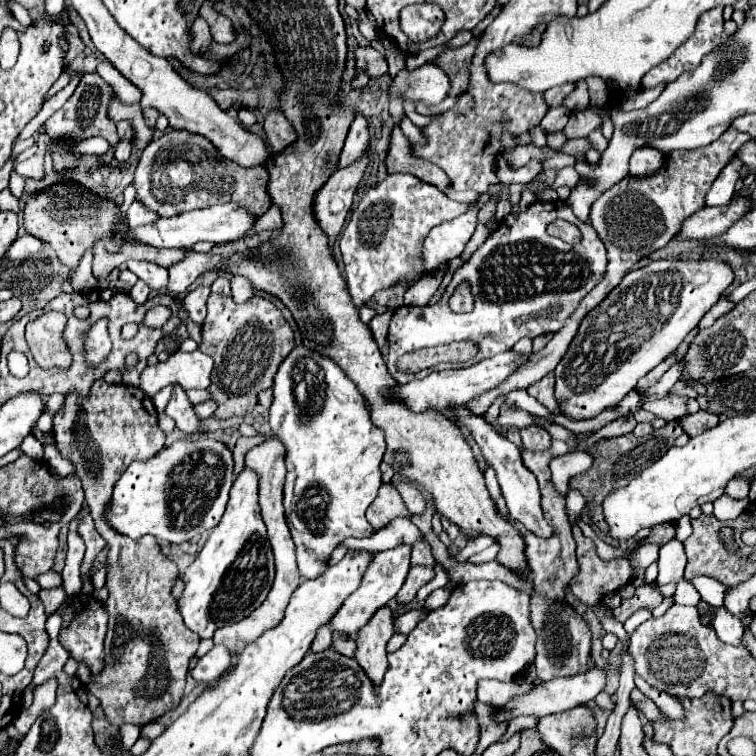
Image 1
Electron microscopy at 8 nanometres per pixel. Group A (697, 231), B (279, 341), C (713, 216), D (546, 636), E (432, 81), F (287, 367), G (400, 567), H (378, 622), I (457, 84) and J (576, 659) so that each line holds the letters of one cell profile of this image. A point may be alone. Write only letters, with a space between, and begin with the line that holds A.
A C
B
D J
E
F
G
H
I

